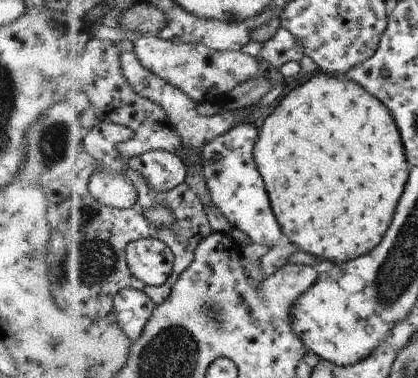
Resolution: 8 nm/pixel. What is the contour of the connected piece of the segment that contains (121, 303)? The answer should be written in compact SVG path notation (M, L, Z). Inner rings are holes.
M125 288L116 297L115 309L113 316L119 320L119 325L129 334L129 339L134 342L139 341L149 321L152 320L153 314L156 312L158 305L153 298L145 291L137 288Z

